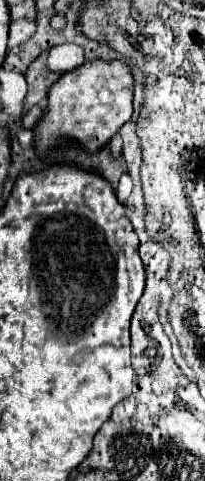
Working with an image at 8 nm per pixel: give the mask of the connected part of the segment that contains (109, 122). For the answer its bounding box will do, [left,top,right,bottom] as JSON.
[35,60,133,152]

